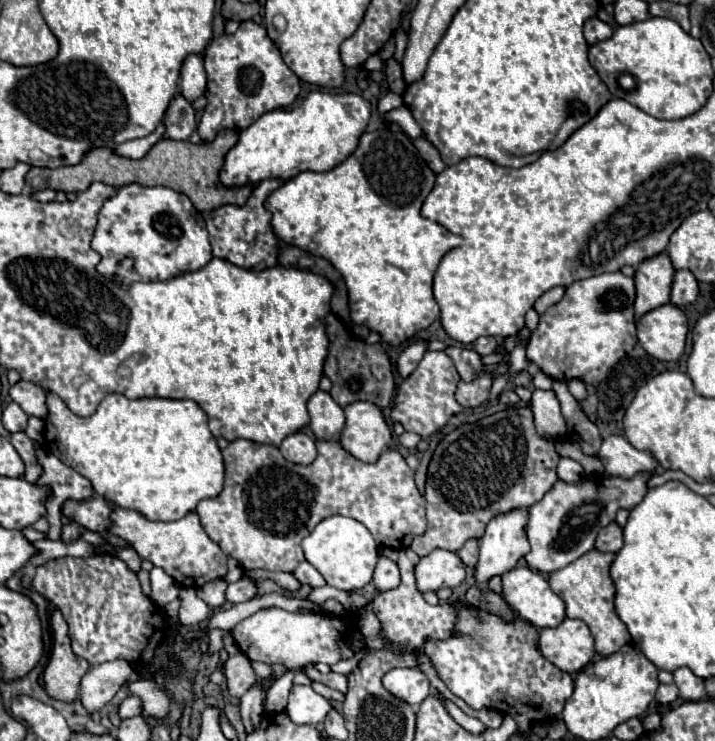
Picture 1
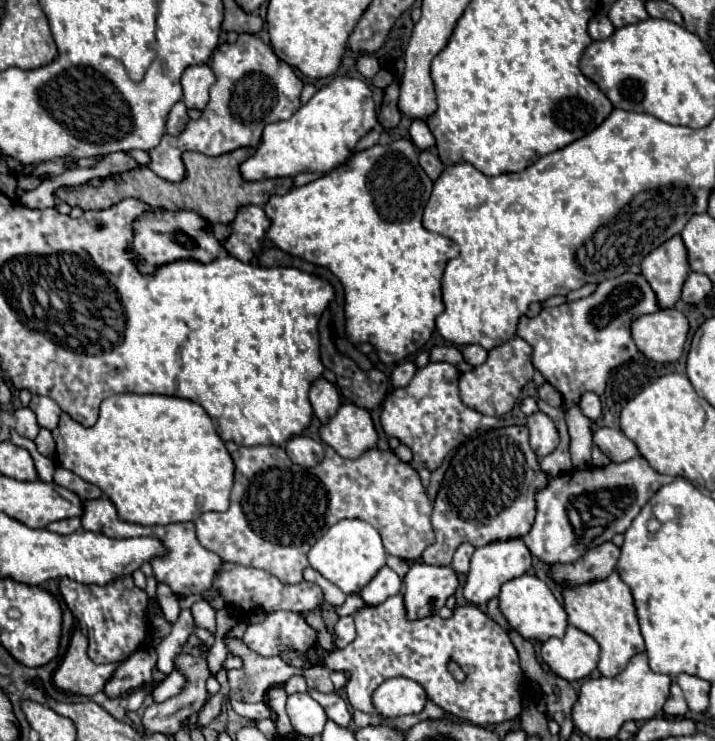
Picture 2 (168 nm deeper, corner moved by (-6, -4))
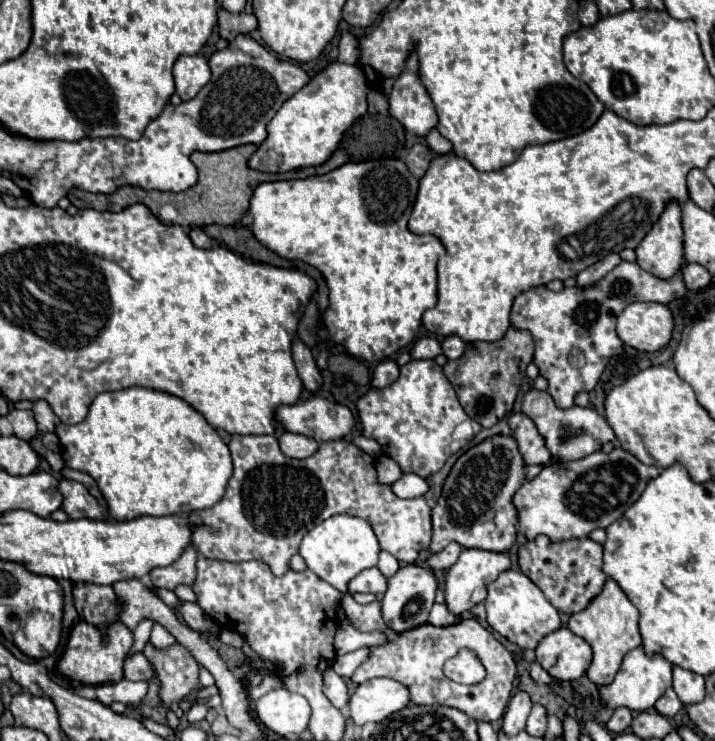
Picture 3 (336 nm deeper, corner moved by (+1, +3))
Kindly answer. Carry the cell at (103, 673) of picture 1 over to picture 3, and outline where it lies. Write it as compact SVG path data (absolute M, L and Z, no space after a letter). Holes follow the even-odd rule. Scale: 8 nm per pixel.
M135 652L125 658L123 676L127 680L149 680L149 678L153 678L153 666L143 656L143 652Z

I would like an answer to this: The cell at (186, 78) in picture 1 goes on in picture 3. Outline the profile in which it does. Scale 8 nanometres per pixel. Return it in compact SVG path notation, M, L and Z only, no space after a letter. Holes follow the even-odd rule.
M179 56L173 66L173 78L181 100L191 100L211 80L211 70L203 56Z

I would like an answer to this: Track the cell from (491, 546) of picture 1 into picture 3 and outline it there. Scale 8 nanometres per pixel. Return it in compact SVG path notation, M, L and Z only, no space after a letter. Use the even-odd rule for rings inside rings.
M465 548L459 556L459 560L449 568L445 576L445 604L447 608L459 616L467 610L471 610L477 602L483 602L487 598L487 586L505 570L511 568L511 558L507 552L489 552L479 548Z

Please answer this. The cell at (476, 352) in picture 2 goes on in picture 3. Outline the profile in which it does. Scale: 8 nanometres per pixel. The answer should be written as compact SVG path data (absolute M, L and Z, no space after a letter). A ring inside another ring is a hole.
M447 336L441 346L443 346L443 354L445 354L449 360L461 358L463 352L465 352L465 342L463 342L459 336Z

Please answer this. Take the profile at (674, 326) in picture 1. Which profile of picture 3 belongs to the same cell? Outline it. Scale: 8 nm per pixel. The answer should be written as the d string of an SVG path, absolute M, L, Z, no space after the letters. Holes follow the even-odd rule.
M633 302L617 318L619 338L641 352L657 352L669 344L673 314L665 304Z

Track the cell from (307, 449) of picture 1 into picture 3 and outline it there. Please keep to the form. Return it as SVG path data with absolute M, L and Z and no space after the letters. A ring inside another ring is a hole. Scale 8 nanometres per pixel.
M281 432L279 446L281 446L281 452L289 458L309 458L319 448L319 444L313 438L293 434L293 432Z

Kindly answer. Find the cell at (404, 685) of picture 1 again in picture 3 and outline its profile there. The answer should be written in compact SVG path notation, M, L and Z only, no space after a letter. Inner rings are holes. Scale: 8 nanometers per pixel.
M373 678L363 682L349 700L347 714L355 724L381 722L393 712L399 712L409 704L409 688L393 678Z

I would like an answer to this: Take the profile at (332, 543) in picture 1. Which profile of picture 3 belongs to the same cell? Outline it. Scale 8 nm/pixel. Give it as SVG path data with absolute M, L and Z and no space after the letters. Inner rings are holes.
M345 514L331 516L329 520L317 524L311 532L305 534L301 542L301 550L299 550L307 568L315 572L321 580L329 582L339 592L345 592L351 578L355 578L361 570L377 566L379 552L381 548L379 548L379 542L369 522L357 516L345 516Z

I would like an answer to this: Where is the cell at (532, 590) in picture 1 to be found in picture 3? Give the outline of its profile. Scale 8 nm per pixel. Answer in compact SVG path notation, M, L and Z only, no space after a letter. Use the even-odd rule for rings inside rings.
M505 570L493 584L489 584L489 596L485 600L485 608L487 608L487 622L501 636L505 636L519 648L535 650L535 646L545 634L561 626L557 608L553 608L553 604L545 600L541 588L537 588L521 570Z

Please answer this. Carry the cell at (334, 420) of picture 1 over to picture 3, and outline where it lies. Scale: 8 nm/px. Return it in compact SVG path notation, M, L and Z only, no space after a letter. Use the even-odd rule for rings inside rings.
M297 338L293 340L293 360L295 360L297 372L299 372L299 378L305 386L305 390L309 390L311 394L319 392L323 386L323 376L311 356L311 350Z

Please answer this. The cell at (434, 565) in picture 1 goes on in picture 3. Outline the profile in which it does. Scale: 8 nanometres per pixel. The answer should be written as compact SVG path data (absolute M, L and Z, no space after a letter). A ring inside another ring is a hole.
M415 564L401 566L397 570L397 574L393 574L389 578L389 588L381 600L381 612L383 612L385 622L397 632L425 624L427 616L431 612L431 606L435 602L437 588L439 588L439 584L437 584L437 578L431 568L423 568L423 566L415 566Z

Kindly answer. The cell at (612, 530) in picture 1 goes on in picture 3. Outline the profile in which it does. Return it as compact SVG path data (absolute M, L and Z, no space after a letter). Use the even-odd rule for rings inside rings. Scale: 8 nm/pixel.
M537 536L519 548L519 566L521 572L543 590L545 598L565 614L583 610L589 600L601 592L607 580L603 572L603 546L591 538L551 542L547 536Z

